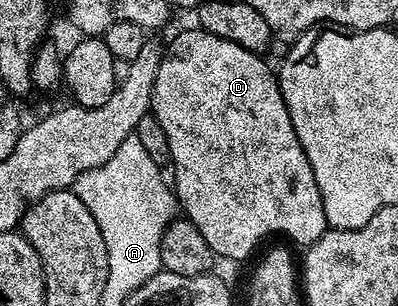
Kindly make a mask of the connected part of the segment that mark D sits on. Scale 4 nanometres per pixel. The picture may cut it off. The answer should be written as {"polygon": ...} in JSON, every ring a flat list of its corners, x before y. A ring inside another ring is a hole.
{"polygon":[[200,28,185,30,173,38,173,43,162,53,159,64,159,76,155,76,153,89,153,105,151,112,163,124,163,132,167,132,169,141,169,160,173,178,171,186,177,196,184,217,203,232,203,240,213,249,214,255,221,258,245,258,268,234,286,234,288,241,302,242,308,248,315,240,325,235,327,223,323,212,323,200,319,196,319,184,315,184,315,172,311,172,311,164,307,160,307,152,303,152,303,144,299,144,299,136,295,136,295,128,291,124,291,116,287,112,287,104,281,95,281,84,271,69,270,63,262,55,253,54,247,48,239,48,239,44,231,44,231,40,219,40,219,36,211,36,211,32]]}

